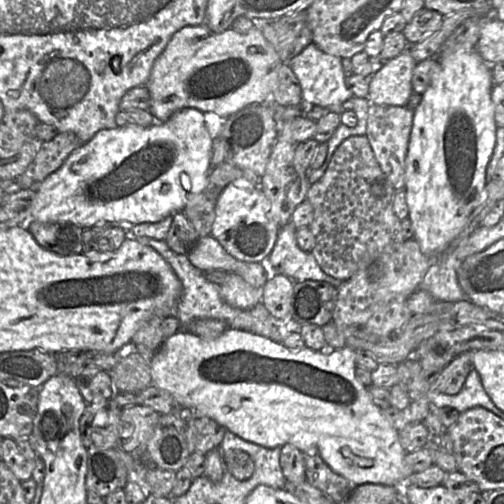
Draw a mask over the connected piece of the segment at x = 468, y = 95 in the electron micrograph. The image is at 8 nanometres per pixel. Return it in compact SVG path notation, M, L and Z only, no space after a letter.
M477 49L454 52L440 59L438 72L414 109L405 160L405 192L414 237L423 254L439 257L461 233L473 210L482 203L487 184L486 169L496 145L495 109L491 99L492 68Z

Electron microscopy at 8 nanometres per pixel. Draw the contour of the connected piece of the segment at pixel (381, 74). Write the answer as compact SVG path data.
M404 50L369 79L368 99L371 104L407 106L412 95L412 76L417 62Z

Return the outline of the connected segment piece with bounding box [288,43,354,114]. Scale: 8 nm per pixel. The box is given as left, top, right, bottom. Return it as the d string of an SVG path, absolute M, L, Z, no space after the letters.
M314 43L306 46L288 62L289 67L300 82L305 106L318 105L341 114L342 104L354 97L346 86L346 77L341 63L342 58L323 52Z

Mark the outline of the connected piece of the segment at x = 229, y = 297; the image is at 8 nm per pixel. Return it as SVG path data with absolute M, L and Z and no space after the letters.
M228 273L226 281L220 286L221 298L229 305L250 309L262 302L263 288L255 288L242 277Z

